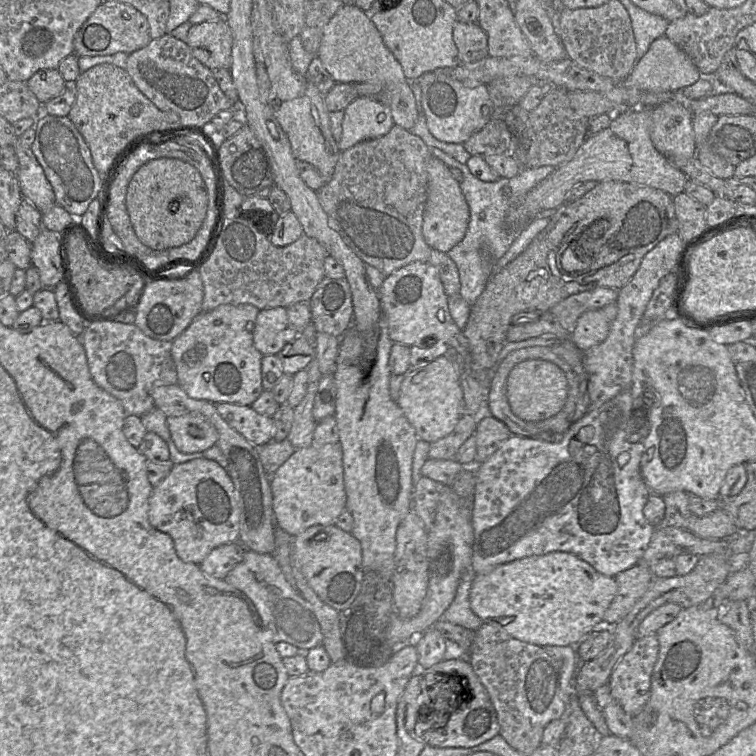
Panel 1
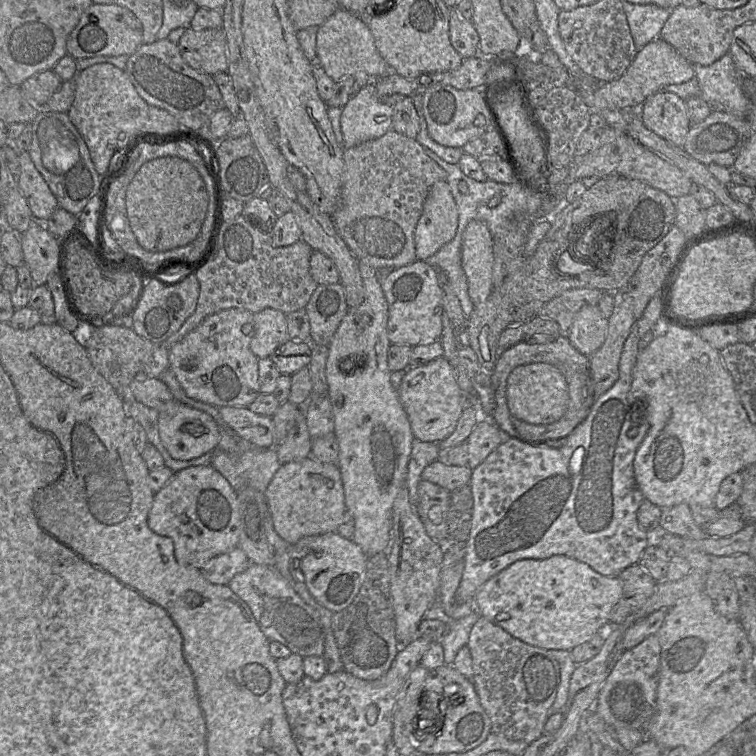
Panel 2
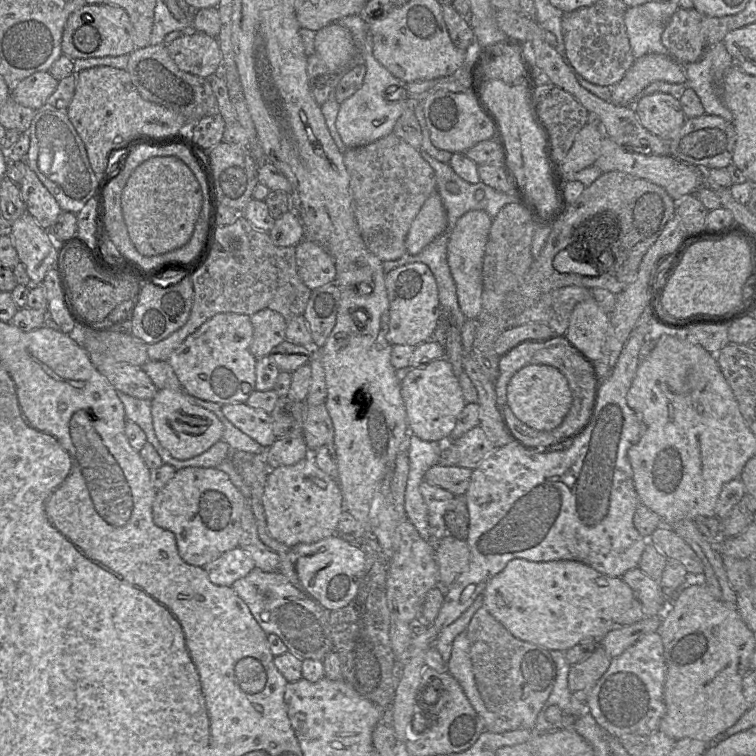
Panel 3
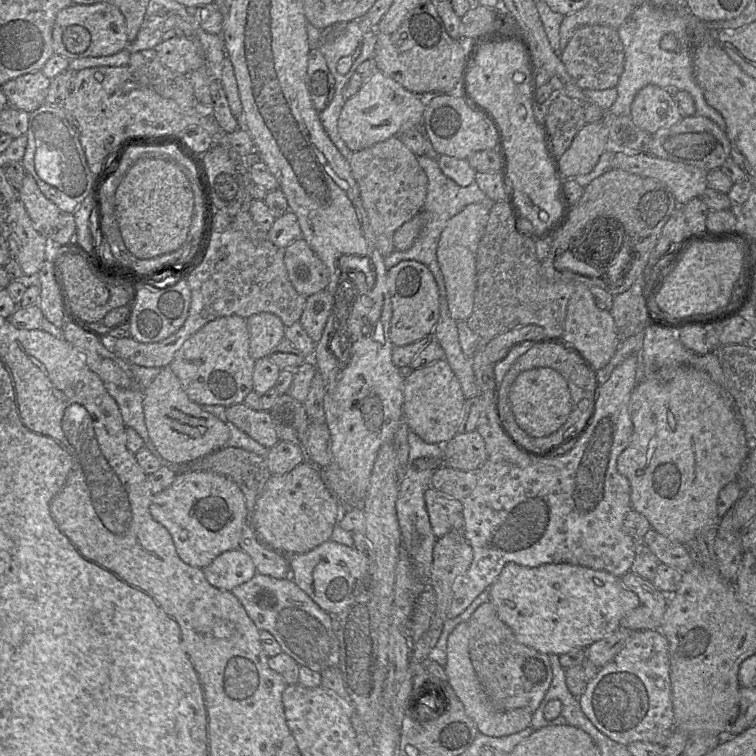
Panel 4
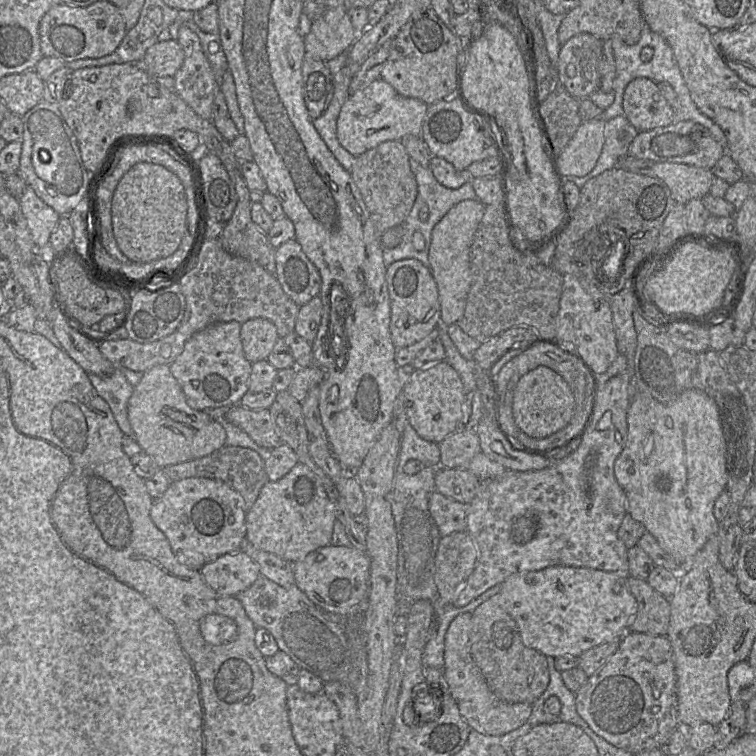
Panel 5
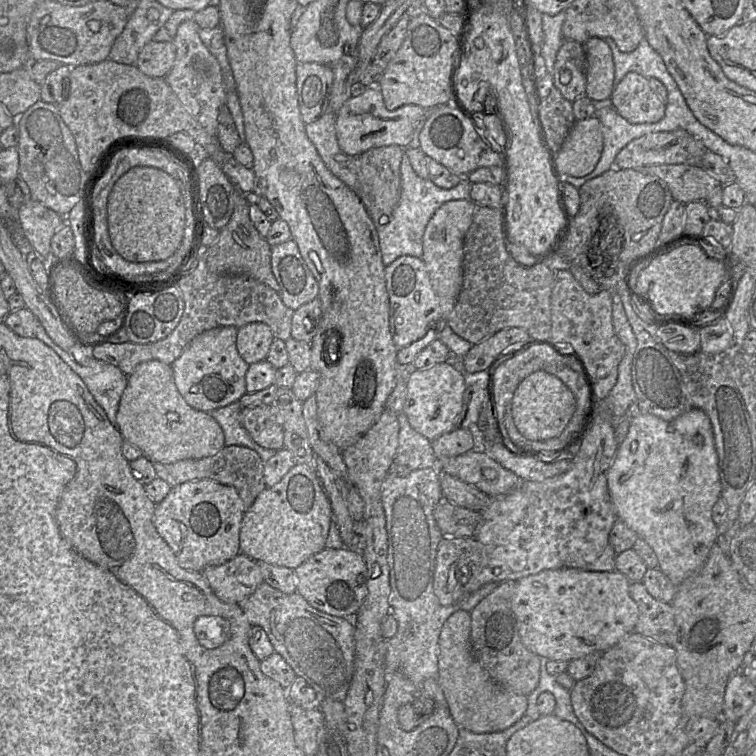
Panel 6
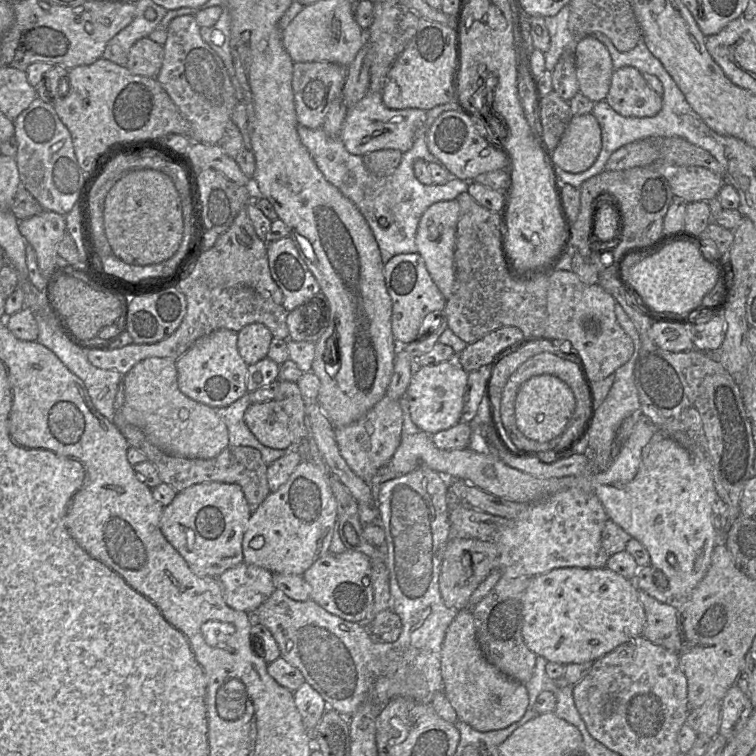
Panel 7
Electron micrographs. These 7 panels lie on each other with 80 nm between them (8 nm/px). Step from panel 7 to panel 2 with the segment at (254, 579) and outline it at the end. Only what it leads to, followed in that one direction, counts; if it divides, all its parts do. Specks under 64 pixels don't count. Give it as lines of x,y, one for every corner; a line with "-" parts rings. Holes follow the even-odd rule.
238,546
229,552
211,558
200,570
209,582
227,585
236,574
246,570
250,564
247,555

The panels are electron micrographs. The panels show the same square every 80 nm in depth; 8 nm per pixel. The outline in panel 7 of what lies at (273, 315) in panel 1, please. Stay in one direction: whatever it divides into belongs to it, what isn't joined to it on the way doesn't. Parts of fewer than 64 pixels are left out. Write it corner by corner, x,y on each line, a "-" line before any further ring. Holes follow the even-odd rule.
246,325
238,332
238,352
248,366
253,365
267,357
272,339
273,336
265,325

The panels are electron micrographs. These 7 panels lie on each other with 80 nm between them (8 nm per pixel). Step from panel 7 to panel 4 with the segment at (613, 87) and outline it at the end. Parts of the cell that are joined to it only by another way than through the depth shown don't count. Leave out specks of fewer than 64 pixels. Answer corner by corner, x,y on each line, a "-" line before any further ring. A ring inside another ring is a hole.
646,85
635,95
629,116
634,124
650,134
669,128
684,116
672,95
657,85

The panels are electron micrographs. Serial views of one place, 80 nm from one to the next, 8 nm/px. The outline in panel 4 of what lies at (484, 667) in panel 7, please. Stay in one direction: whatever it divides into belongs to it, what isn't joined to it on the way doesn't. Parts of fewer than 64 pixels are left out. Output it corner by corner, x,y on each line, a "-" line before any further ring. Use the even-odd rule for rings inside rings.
461,622
449,634
447,640
447,662
444,670
449,684
464,706
466,715
475,723
479,733
491,737
503,737
530,727
532,718
530,711
523,708
500,711
491,704
476,675
469,656
468,622

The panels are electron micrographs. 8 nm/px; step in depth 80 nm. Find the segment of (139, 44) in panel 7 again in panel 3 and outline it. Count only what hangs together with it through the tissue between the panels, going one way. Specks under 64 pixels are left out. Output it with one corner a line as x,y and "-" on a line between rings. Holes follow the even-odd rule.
181,31
183,35
167,45
176,65
185,72
210,78
223,67
223,56
216,37
200,31

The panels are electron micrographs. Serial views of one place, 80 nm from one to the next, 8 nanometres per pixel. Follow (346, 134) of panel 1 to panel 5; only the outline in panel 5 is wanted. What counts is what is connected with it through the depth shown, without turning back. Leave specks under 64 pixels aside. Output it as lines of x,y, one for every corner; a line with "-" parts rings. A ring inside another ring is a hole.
381,78
363,89
350,93
337,119
337,139
353,156
390,140
401,140
407,135
421,136
428,106
421,100
400,95

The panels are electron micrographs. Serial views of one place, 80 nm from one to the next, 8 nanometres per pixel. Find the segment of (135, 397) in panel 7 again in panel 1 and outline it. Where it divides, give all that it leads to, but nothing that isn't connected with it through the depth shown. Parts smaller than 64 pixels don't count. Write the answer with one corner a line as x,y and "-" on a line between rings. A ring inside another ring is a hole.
199,413
169,416
167,426
175,447
182,453
202,452
218,439
214,426

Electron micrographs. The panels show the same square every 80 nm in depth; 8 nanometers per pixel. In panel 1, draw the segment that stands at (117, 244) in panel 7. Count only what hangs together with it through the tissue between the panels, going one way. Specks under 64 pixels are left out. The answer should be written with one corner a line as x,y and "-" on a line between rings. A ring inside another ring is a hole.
177,158
154,159
133,175
126,209
139,240
153,250
181,246
196,235
208,210
208,191
200,172

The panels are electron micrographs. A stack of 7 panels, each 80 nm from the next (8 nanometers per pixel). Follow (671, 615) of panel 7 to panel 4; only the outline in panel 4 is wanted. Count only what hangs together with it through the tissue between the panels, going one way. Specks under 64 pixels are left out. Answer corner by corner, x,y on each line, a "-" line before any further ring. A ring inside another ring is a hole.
631,571
621,577
624,586
639,598
639,605
628,612
621,627
631,631
660,630
668,607
668,596
651,581

